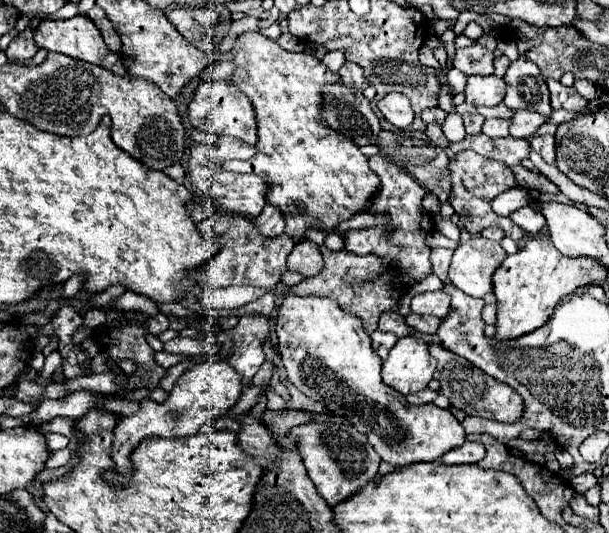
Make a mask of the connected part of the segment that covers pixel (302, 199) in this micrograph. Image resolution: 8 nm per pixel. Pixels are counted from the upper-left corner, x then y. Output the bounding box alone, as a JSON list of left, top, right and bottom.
[223,32,379,242]

